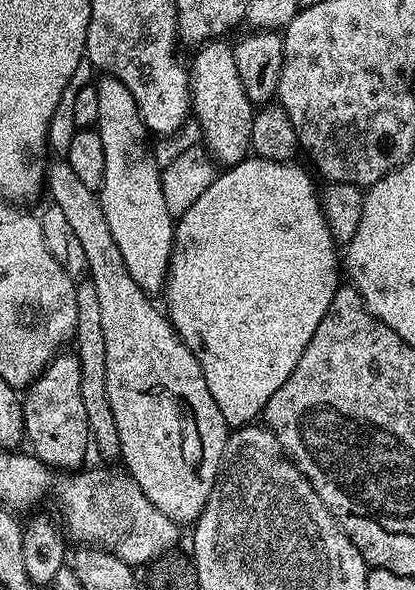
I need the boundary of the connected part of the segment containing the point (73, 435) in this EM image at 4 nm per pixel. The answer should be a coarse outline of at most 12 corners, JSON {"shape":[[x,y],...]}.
{"shape":[[76,353],[57,354],[22,399],[25,436],[50,468],[91,444]]}

